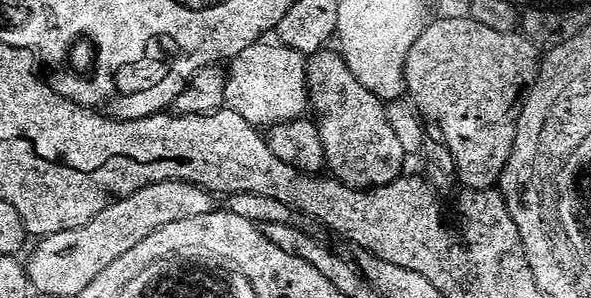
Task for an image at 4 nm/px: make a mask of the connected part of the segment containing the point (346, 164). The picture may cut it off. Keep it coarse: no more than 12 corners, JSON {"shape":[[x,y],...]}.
{"shape":[[323,47],[305,62],[325,168],[357,189],[395,181],[384,102]]}

